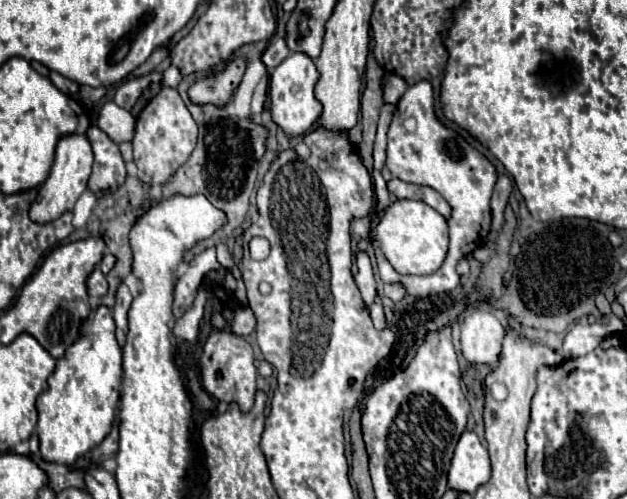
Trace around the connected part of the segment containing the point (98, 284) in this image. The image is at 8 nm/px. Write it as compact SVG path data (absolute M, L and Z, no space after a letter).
M99 268L89 276L87 286L89 286L89 294L91 294L93 298L105 296L105 294L107 294L107 288L109 288L109 284L107 284L107 280L105 280L105 276L103 276L103 272L101 272Z

